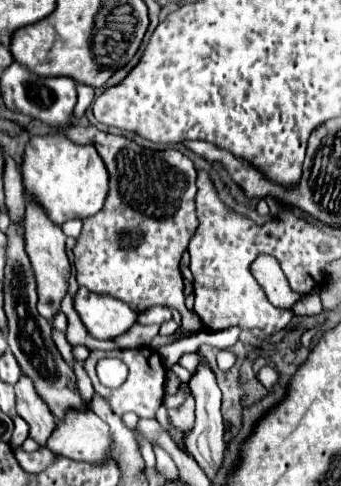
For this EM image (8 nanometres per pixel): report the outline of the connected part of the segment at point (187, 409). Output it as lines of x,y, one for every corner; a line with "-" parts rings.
189,397
181,407
177,409
167,409
167,415
169,415
169,423
173,427
177,427
179,431
187,431
193,427
193,421
195,421
195,401
193,397

